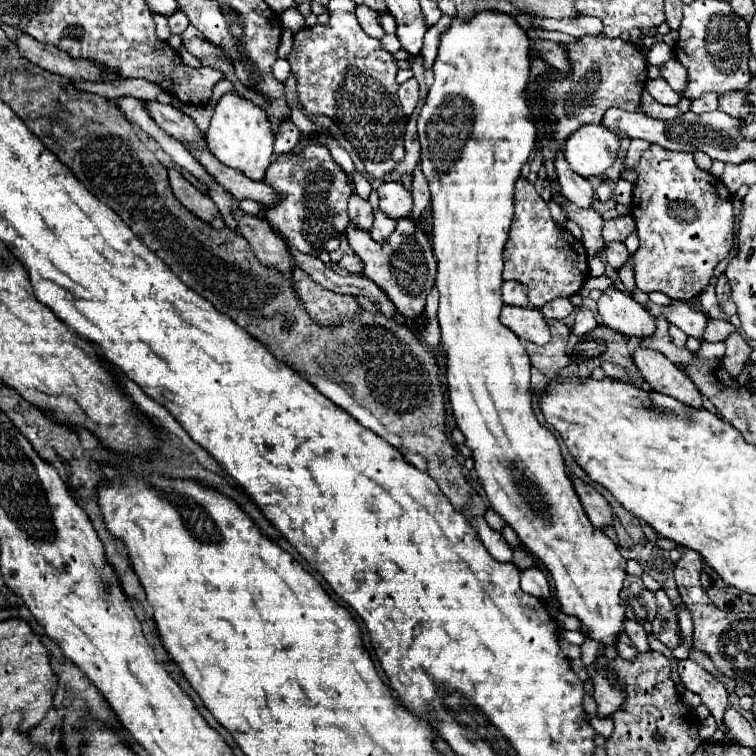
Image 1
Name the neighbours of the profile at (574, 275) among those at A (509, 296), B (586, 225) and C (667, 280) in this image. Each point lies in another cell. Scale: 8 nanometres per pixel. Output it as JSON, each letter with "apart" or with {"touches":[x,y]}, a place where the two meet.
{"A":{"touches":[522,287]},"B":{"touches":[584,247]},"C":"apart"}

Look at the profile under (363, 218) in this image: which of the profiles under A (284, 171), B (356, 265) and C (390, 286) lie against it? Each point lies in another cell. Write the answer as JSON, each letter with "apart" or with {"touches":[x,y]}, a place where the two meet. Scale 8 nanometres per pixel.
{"A":{"touches":[347,205]},"B":"apart","C":{"touches":[358,225]}}

